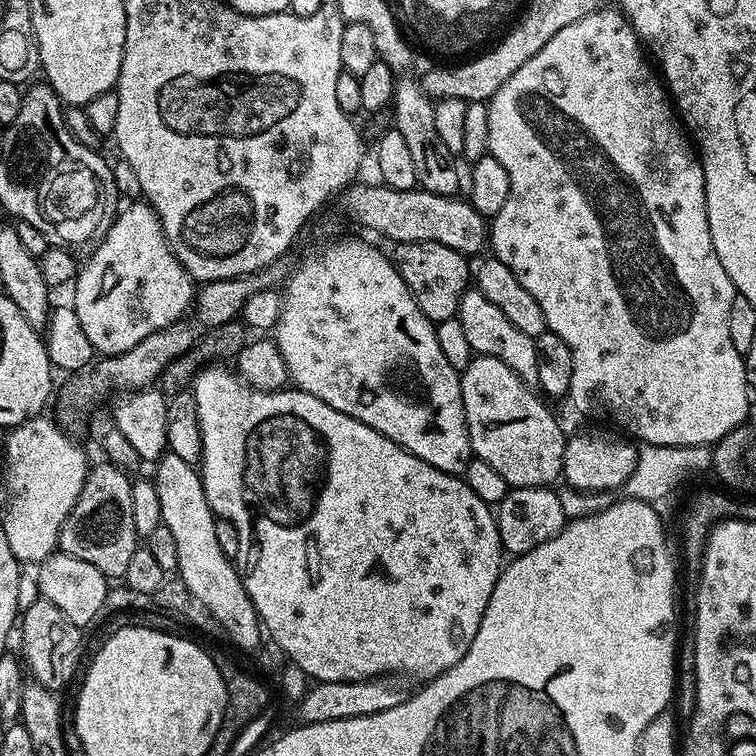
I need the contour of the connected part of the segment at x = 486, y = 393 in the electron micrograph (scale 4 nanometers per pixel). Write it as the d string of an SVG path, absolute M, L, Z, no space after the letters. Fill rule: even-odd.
M473 355L460 372L460 389L475 459L494 466L513 488L546 488L561 479L566 433L560 429L555 414L506 362L493 356Z

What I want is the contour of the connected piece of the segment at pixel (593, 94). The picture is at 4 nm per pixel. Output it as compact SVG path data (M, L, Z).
M613 10L613 12L604 11L594 11L586 18L578 18L578 22L570 22L570 26L562 26L562 30L558 30L558 34L554 34L554 38L550 38L550 42L546 42L546 46L542 46L542 50L538 50L538 54L534 54L534 58L526 61L498 89L491 100L487 101L488 155L493 156L494 159L497 159L502 164L510 180L509 197L503 203L502 210L499 210L496 216L491 217L490 220L490 252L492 248L491 255L497 260L506 262L506 266L510 266L510 270L514 270L514 278L518 278L518 282L522 282L522 286L526 286L526 290L534 298L534 302L538 302L538 306L542 306L542 314L548 323L547 331L558 334L558 338L562 338L562 342L566 342L566 346L570 346L572 373L570 374L567 399L569 401L572 400L573 406L578 411L589 412L592 416L598 415L599 412L604 416L609 416L618 427L625 428L629 432L624 431L629 437L635 438L634 436L637 436L640 442L643 442L645 445L657 444L660 447L712 446L715 445L716 441L733 432L740 424L745 423L749 419L748 395L750 395L750 389L748 387L748 375L744 369L744 358L741 352L734 350L734 342L730 342L730 329L728 323L726 323L730 315L730 302L734 302L734 298L738 293L736 287L730 282L730 274L726 274L722 262L718 262L718 254L714 250L714 238L710 238L710 222L708 221L708 211L706 210L706 186L704 185L700 158L693 141L690 139L689 133L686 131L668 95L663 79L658 75L657 69L650 63L649 57L646 55L646 49L640 43L639 38L636 37L636 32L632 29L632 25L624 17L623 12L619 10Z

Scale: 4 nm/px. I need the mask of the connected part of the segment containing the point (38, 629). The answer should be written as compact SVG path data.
M36 598L25 612L23 609L19 632L24 639L24 660L32 671L31 679L44 688L60 690L76 672L76 659L80 656L81 629L74 622L70 622L70 618L66 618L66 614L62 614L62 610L54 606L54 602Z

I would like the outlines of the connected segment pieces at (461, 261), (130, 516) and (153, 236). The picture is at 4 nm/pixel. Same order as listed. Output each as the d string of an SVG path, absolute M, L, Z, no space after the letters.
M438 242L397 244L391 250L390 259L402 274L402 282L406 282L414 302L418 302L418 310L435 325L453 319L460 311L460 299L470 287L469 257Z
M100 462L97 468L96 465L89 467L82 494L78 494L78 502L74 502L66 522L62 522L59 551L82 558L82 562L90 562L90 566L98 566L106 577L123 578L136 547L138 537L134 530L134 502L129 473L107 462Z
M139 203L130 205L120 217L117 215L107 225L103 233L104 241L102 236L95 245L97 248L93 250L92 257L85 264L83 261L74 281L74 289L76 288L74 307L78 314L78 322L82 322L82 330L86 330L90 346L101 357L121 356L123 352L129 352L134 346L138 346L142 338L150 338L150 334L166 326L181 323L187 317L184 316L187 312L189 315L194 304L192 275L182 266L182 262L178 262L178 258L172 252L158 214L151 204Z

